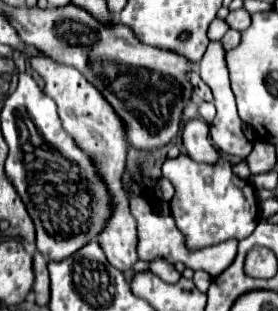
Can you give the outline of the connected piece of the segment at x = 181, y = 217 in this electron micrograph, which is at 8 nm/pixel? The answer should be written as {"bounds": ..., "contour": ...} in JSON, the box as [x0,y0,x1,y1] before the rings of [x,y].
{"bounds":[162,154,258,250],"contour":[[[186,154],[168,158],[162,164],[162,178],[170,180],[174,186],[170,210],[188,248],[200,250],[228,238],[242,240],[254,232],[258,224],[256,190],[232,172],[232,164],[224,156],[220,156],[216,164],[200,164]]]}

